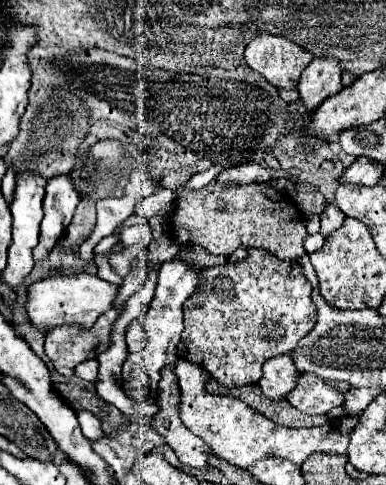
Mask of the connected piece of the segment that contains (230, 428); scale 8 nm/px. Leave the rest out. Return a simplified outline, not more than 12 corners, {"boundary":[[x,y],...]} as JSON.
{"boundary":[[176,363],[180,419],[218,457],[296,465],[346,457],[360,415],[312,429],[276,425],[240,399],[210,395],[204,369]]}

